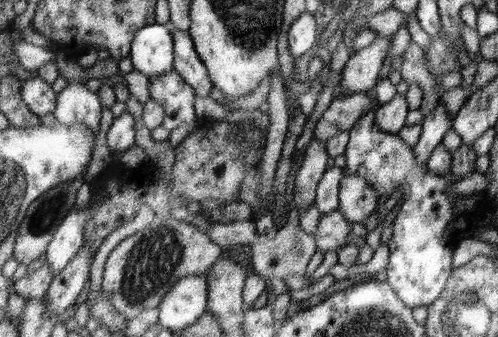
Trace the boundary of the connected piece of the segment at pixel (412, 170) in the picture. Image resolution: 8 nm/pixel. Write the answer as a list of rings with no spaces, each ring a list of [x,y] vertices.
[[[372,90],[366,91],[366,95],[371,95],[371,98],[373,99],[373,107],[369,109],[369,111],[363,115],[362,118],[359,119],[358,122],[355,123],[353,128],[349,131],[349,140],[348,145],[346,147],[346,151],[344,153],[344,157],[346,157],[346,166],[344,169],[344,176],[348,174],[354,174],[354,176],[362,176],[364,177],[364,180],[368,180],[368,183],[372,184],[372,188],[376,189],[376,192],[379,193],[379,196],[381,195],[392,195],[398,188],[403,188],[404,191],[402,191],[402,207],[401,210],[398,211],[398,215],[394,217],[394,222],[392,223],[392,238],[388,241],[388,247],[389,247],[389,262],[386,268],[386,274],[387,279],[386,282],[388,285],[390,285],[390,288],[394,289],[396,293],[398,293],[399,298],[403,300],[405,304],[407,304],[408,307],[425,307],[427,308],[432,303],[438,301],[438,299],[443,294],[444,289],[446,289],[447,280],[451,278],[451,272],[452,272],[452,252],[454,251],[454,245],[452,245],[452,222],[458,218],[458,215],[461,215],[458,211],[456,211],[456,207],[454,207],[454,204],[456,203],[456,200],[459,200],[461,197],[468,197],[468,196],[461,196],[457,194],[453,194],[452,197],[450,195],[447,195],[444,193],[444,190],[447,190],[452,186],[452,184],[456,184],[456,182],[459,182],[462,180],[462,178],[465,178],[466,176],[471,176],[474,172],[476,172],[476,153],[472,151],[468,145],[460,145],[454,153],[452,153],[452,165],[450,165],[450,177],[443,177],[440,175],[436,175],[435,172],[432,172],[427,169],[426,165],[420,165],[418,161],[416,161],[416,157],[412,155],[412,148],[409,146],[406,146],[406,143],[404,143],[404,140],[400,138],[397,134],[390,134],[387,131],[382,131],[379,129],[378,123],[375,122],[375,109],[380,106],[378,104],[378,101],[376,99],[376,92]]]

